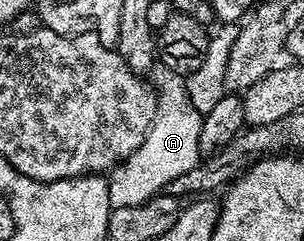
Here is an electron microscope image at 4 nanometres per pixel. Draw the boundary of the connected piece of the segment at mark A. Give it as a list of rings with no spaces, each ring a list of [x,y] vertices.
[[[164,66],[154,67],[152,76],[152,83],[159,95],[157,116],[139,150],[135,150],[108,173],[109,202],[113,208],[137,206],[158,193],[164,193],[175,178],[191,170],[203,156],[200,150],[203,116],[189,101],[186,77]]]

